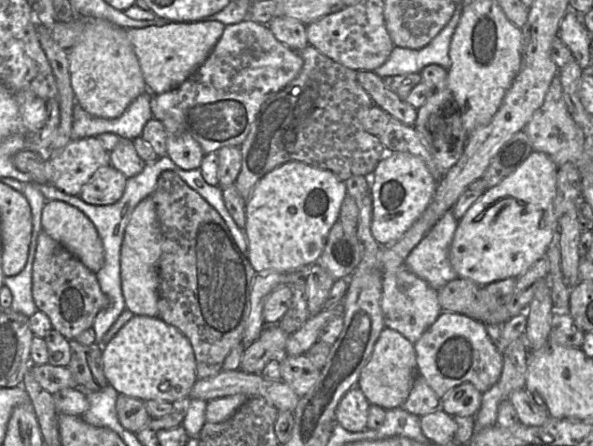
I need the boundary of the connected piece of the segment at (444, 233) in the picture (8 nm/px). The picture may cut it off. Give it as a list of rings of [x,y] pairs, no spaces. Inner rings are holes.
[[[448,210],[405,260],[406,268],[434,290],[458,278],[449,260],[449,250],[458,221]]]

